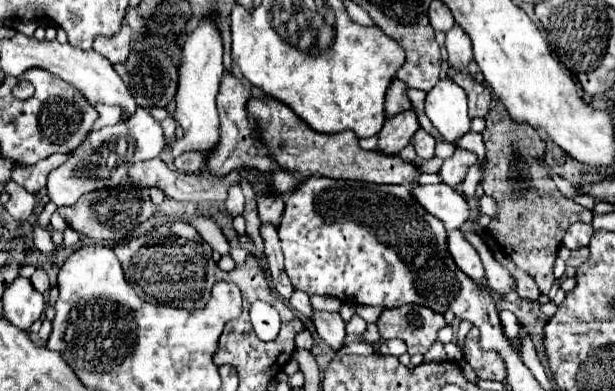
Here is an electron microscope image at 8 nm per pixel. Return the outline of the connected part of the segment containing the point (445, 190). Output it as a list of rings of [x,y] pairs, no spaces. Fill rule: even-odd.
[[[446,183],[420,185],[412,189],[412,193],[420,205],[424,205],[434,217],[438,217],[446,225],[448,231],[460,229],[470,217],[470,207],[464,195],[460,195]]]

